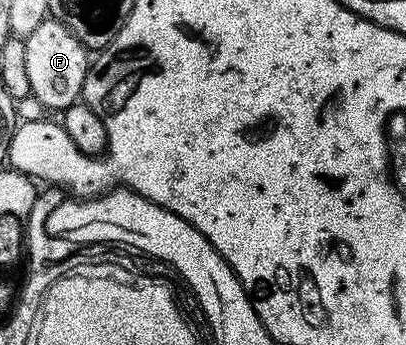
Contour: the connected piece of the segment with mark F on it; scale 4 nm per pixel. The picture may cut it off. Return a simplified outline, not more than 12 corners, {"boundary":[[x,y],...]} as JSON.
{"boundary":[[63,23],[24,43],[32,98],[67,110],[82,94],[88,50]]}

